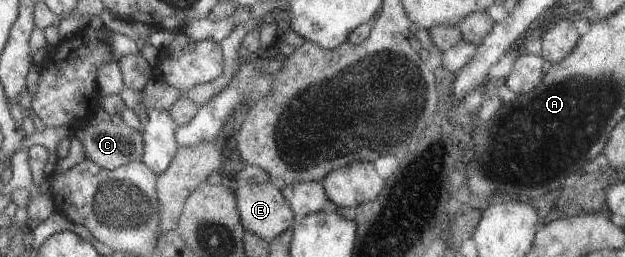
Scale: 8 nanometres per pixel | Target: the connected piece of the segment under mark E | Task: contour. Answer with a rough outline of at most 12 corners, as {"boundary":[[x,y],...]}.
{"boundary":[[237,184],[245,231],[270,241],[293,213],[275,184]]}

